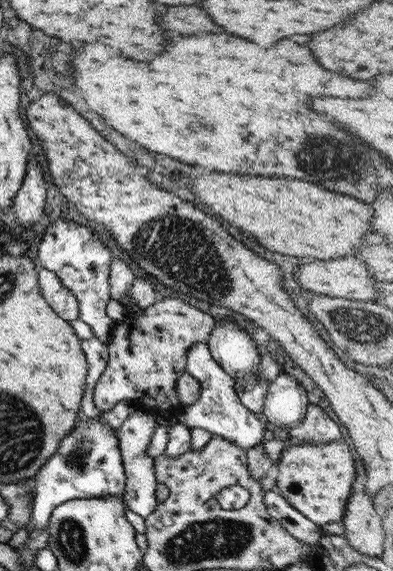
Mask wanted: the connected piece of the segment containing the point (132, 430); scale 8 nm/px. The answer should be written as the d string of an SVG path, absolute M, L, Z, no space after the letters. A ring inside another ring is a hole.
M138 408L122 422L120 427L115 429L125 477L122 495L125 509L143 518L148 517L158 503L155 498L157 481L155 480L155 469L153 468L153 457L147 454L150 438L156 426L155 414Z

